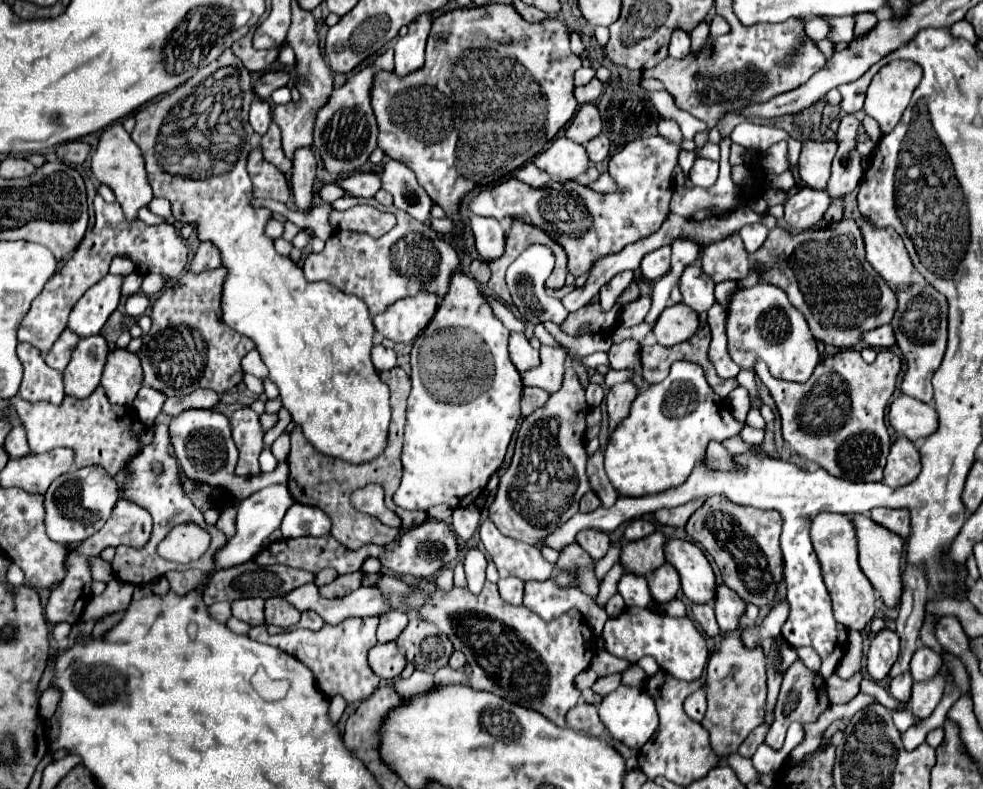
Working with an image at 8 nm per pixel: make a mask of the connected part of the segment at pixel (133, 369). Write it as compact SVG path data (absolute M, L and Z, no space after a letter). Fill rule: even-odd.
M127 349L111 351L101 377L101 385L111 403L129 407L139 387L143 385L143 369L139 357Z

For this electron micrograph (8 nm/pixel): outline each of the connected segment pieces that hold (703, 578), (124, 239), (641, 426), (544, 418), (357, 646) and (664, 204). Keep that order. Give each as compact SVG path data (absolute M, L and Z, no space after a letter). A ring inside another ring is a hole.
M669 539L665 543L665 559L677 569L681 589L689 601L709 603L715 599L713 569L697 545L685 539Z
M99 195L93 201L95 205L95 225L91 231L85 233L85 239L81 241L79 249L71 255L71 259L45 283L43 291L33 299L29 313L23 317L19 327L19 341L31 343L37 347L43 355L51 349L51 345L57 341L57 337L67 327L67 317L73 309L73 305L85 295L89 287L99 283L107 273L109 265L115 257L123 257L135 263L139 273L161 273L171 279L183 273L187 265L187 247L179 235L179 231L173 225L161 223L161 225L145 225L139 219L133 219L127 223L123 209L119 203L105 203Z
M677 361L671 367L671 373L665 381L651 385L637 395L637 399L631 405L629 417L623 419L621 425L615 429L615 435L611 435L605 449L605 473L621 497L641 497L659 493L669 487L677 487L691 475L695 463L705 455L707 443L711 439L723 441L735 437L741 433L743 427L745 423L737 421L727 407L723 407L721 403L717 405L717 397L705 381L703 369L695 363Z
M567 369L561 389L551 393L543 407L523 419L517 433L513 461L499 479L497 495L487 509L489 519L501 533L539 547L545 535L551 535L551 531L561 527L579 511L581 497L591 489L585 475L587 411L585 389L579 383L577 373Z
M351 617L351 619L345 619L339 625L327 625L325 623L319 631L291 629L291 631L285 631L285 633L270 635L267 632L266 625L263 624L253 627L249 631L249 637L260 643L279 647L281 651L293 655L303 665L307 665L313 671L313 677L315 677L319 689L327 697L343 695L347 703L353 703L353 701L363 701L369 695L373 695L373 691L379 687L379 681L381 681L371 671L371 667L367 663L367 651L373 645L377 645L377 641L375 641L377 625L379 625L377 617Z
M649 137L629 141L609 159L608 173L617 183L617 193L595 193L577 181L551 181L547 189L533 189L511 177L505 183L487 187L477 193L469 211L481 217L519 217L543 227L567 251L569 273L579 277L589 271L591 263L603 255L617 253L625 245L653 235L669 215L673 195L671 171L677 165L679 147L665 137Z

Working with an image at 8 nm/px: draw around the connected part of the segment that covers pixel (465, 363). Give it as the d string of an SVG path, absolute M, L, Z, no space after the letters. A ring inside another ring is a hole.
M459 271L453 275L449 293L443 297L437 315L427 325L427 329L415 339L411 351L411 395L407 403L407 425L403 443L403 481L393 495L393 501L403 509L423 509L433 505L449 505L451 509L467 507L485 489L489 477L501 467L505 451L509 447L511 435L521 417L521 391L523 383L509 359L507 351L509 329L495 317L489 303L481 297L481 291L469 275ZM469 329L465 341L461 341L463 331ZM435 341L447 341L443 347L435 347Z

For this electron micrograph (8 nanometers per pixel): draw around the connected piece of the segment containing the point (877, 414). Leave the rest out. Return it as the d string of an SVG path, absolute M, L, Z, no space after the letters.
M845 349L825 357L815 367L807 383L775 379L765 363L757 363L755 373L769 389L781 415L783 439L797 455L819 463L835 477L849 481L881 481L889 455L889 433L885 427L885 407L895 391L901 357L883 349L875 363L865 363L859 351Z

